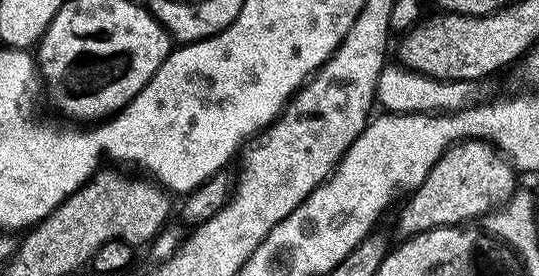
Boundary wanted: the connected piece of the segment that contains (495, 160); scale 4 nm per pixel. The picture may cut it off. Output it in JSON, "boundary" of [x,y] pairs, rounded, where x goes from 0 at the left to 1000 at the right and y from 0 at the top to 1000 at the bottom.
{"boundary":[[[861,500],[857,511],[844,514],[814,569],[790,649],[755,721],[759,728],[737,793],[737,859],[742,870],[755,870],[792,833],[844,822],[866,808],[859,801],[902,783],[911,761],[937,743],[950,703],[959,692],[955,641],[959,645],[959,627],[954,601],[909,514],[894,500]]]}

